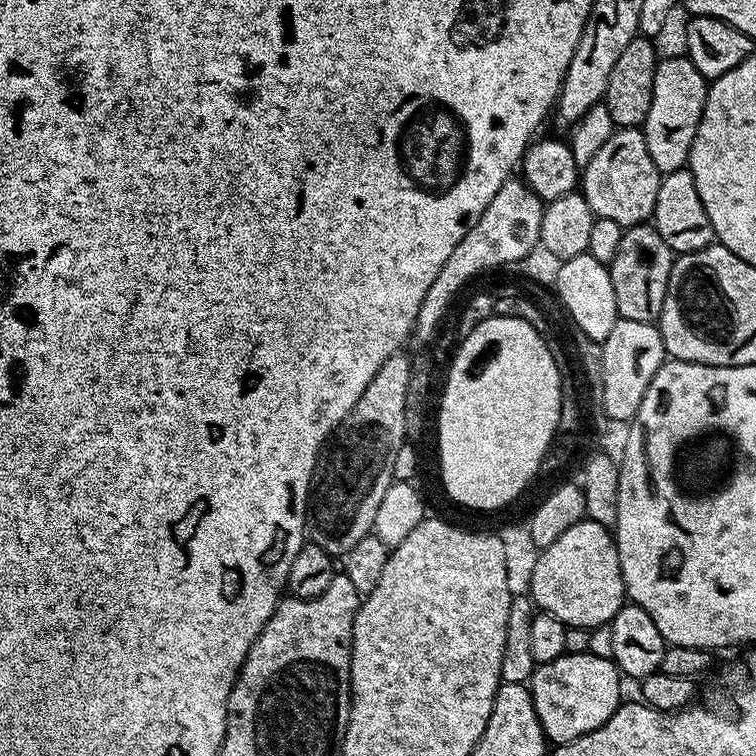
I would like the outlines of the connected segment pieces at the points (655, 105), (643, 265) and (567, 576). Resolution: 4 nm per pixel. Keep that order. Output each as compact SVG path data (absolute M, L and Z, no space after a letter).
M683 55L661 59L654 74L654 98L650 102L650 114L646 114L642 131L646 138L646 150L654 158L661 174L685 167L698 134L698 122L702 118L704 103L708 97L709 81Z
M651 223L636 224L633 228L624 229L622 242L618 242L618 254L614 254L610 271L614 282L614 302L618 302L618 314L621 320L633 320L634 322L646 322L651 324L659 321L662 302L666 298L666 286L670 282L670 270L674 253L666 242L662 242L662 234Z
M582 519L558 542L539 553L532 568L532 603L569 628L593 630L607 625L626 603L624 579L613 533L590 519Z

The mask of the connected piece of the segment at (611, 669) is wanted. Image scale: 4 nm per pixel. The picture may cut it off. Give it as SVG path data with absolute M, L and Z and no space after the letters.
M590 651L570 652L554 662L539 665L532 674L530 687L545 737L553 745L565 744L602 727L622 703L620 680L622 673L611 659L596 657Z

